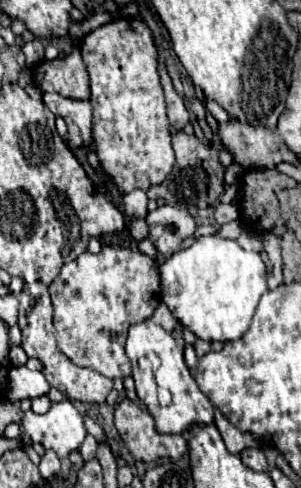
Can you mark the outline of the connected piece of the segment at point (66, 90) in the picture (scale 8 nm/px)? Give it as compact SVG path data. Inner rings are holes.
M74 48L66 58L44 60L34 70L34 84L42 92L58 92L66 98L76 98L76 100L90 98L88 72L78 48Z

